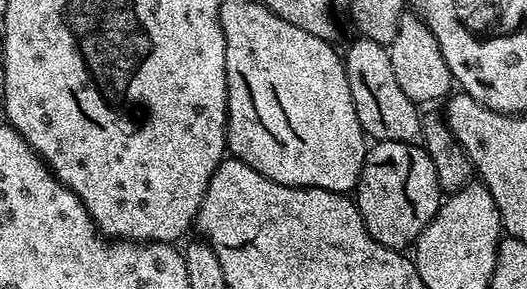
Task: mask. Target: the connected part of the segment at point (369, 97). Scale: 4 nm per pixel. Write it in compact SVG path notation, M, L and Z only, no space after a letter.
M362 37L356 38L356 43L351 43L343 55L343 65L349 77L349 93L353 93L353 105L357 109L357 121L361 121L363 134L372 140L401 141L402 143L418 144L423 134L424 120L419 119L420 108L405 92L401 85L397 85L397 76L393 73L390 50L377 41L369 41Z

